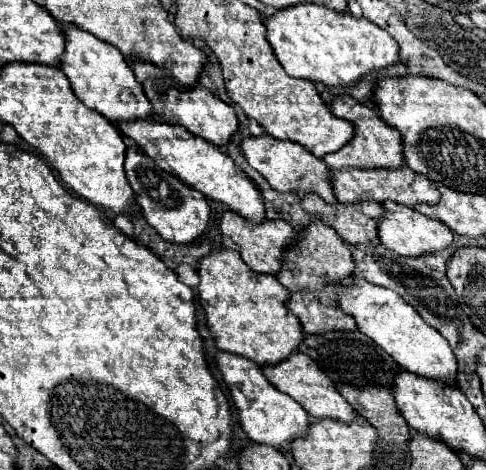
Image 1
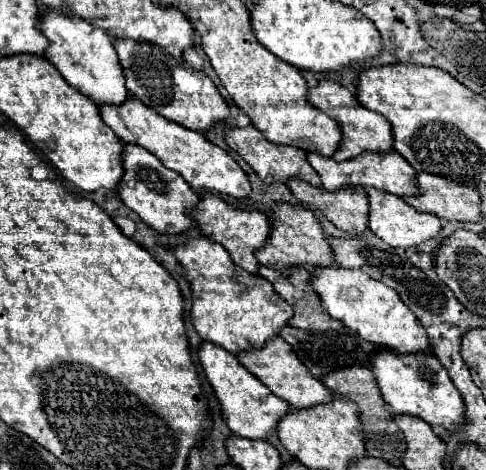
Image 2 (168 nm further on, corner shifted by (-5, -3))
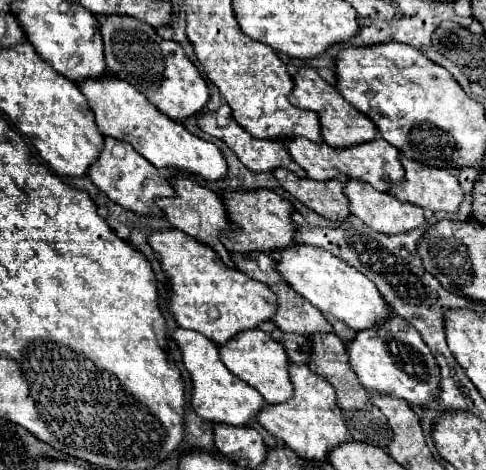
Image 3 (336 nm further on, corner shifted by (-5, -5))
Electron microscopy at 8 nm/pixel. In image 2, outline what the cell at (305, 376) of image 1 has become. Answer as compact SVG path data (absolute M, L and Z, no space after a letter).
M280 337L278 339L268 339L268 343L258 351L240 353L238 361L252 375L256 375L274 395L278 395L280 399L288 401L290 407L294 407L294 409L308 409L308 407L316 407L316 405L332 401L332 391L328 387L324 387L324 383L320 379L316 379L304 367L304 363L300 363L298 355L292 351L292 347Z

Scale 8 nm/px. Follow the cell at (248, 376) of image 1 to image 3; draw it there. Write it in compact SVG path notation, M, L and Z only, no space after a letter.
M178 327L178 329L174 329L172 339L178 343L180 353L182 353L182 363L190 373L190 379L192 379L190 405L198 417L214 421L214 423L228 423L234 427L244 427L266 405L262 401L262 395L256 389L252 389L242 379L234 377L224 367L224 363L220 361L220 355L218 355L218 347L208 337L196 333L196 331Z

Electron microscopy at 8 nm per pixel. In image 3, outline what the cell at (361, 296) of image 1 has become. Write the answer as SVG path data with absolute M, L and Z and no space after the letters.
M292 243L290 247L278 251L276 269L278 269L280 277L298 295L308 299L320 311L332 313L334 317L344 321L354 331L362 331L362 329L380 325L390 315L390 309L388 309L384 297L376 291L376 285L372 285L372 281L366 275L362 275L360 271L356 271L342 259L334 257L326 249L320 249L320 247L314 247L308 243Z

